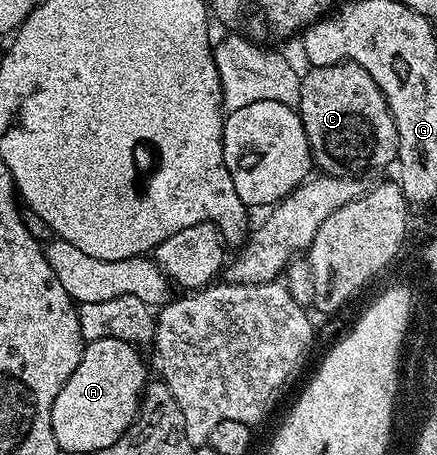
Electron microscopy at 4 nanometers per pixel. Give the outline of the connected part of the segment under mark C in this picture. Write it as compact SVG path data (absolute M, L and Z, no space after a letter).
M347 59L333 60L330 65L313 65L301 76L301 99L298 112L315 168L329 177L367 174L367 169L380 169L396 161L396 128L390 107L374 79L358 63Z

